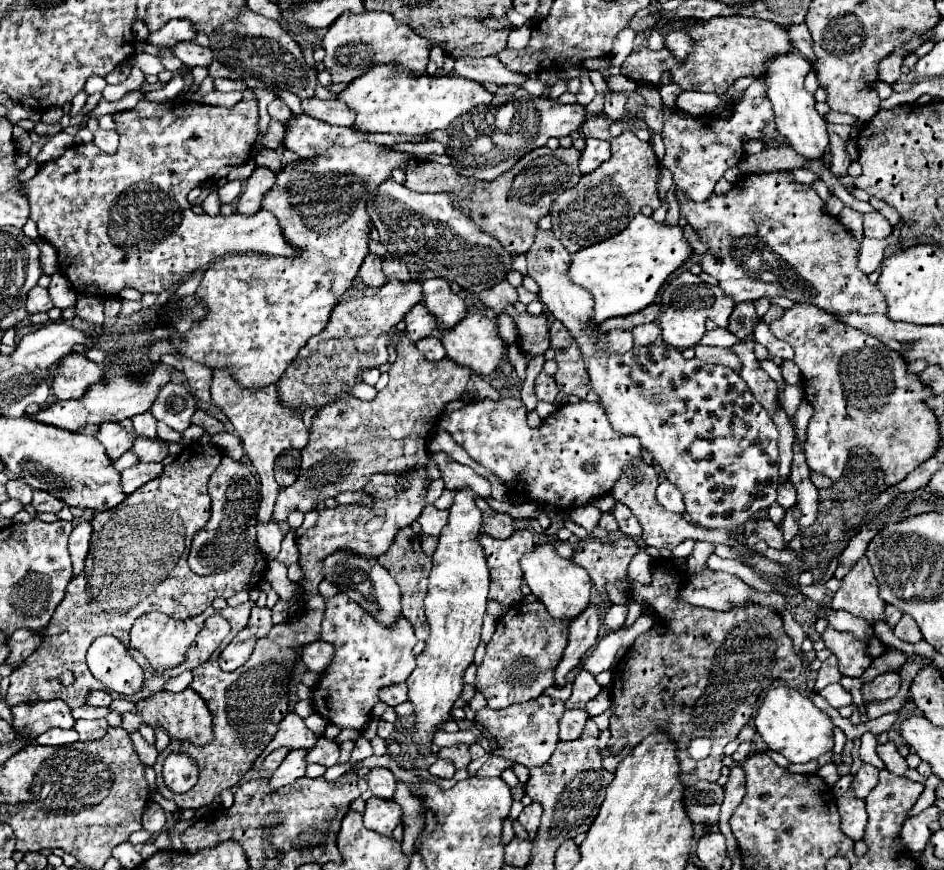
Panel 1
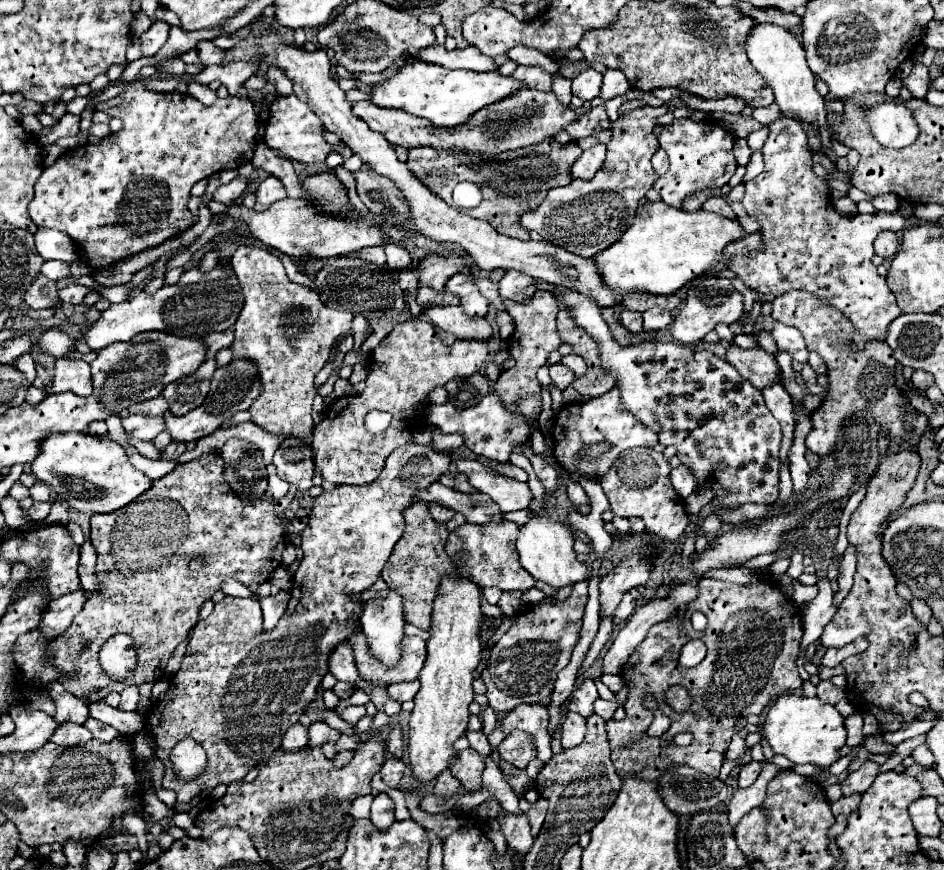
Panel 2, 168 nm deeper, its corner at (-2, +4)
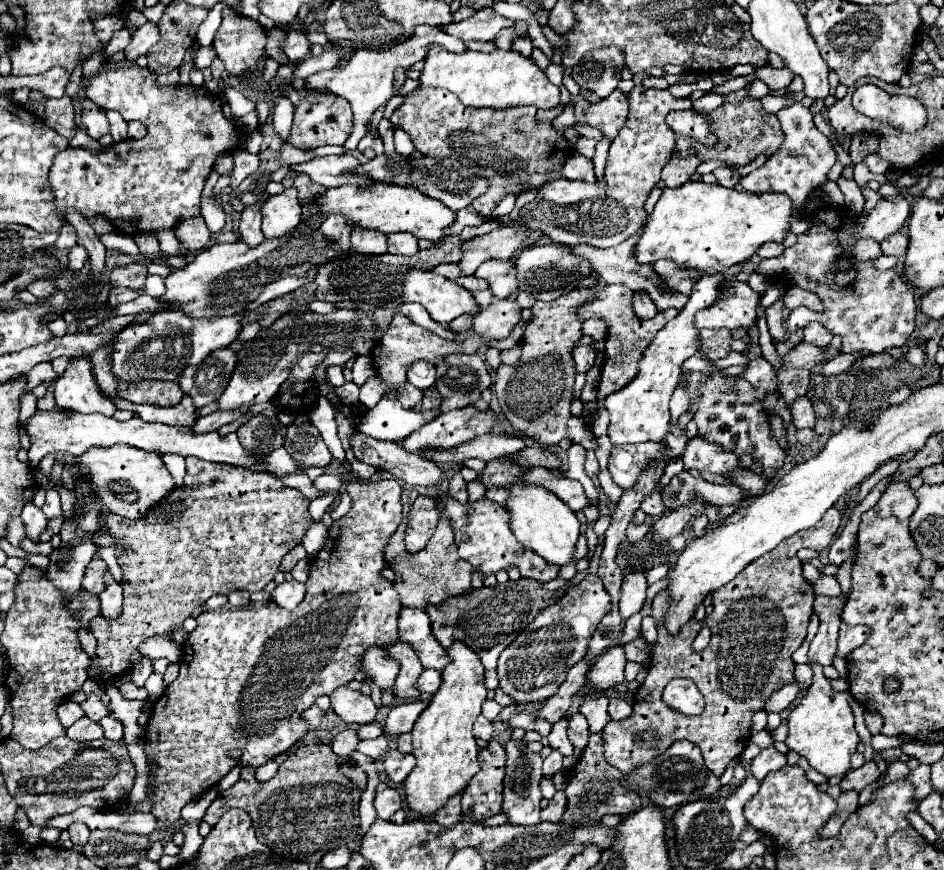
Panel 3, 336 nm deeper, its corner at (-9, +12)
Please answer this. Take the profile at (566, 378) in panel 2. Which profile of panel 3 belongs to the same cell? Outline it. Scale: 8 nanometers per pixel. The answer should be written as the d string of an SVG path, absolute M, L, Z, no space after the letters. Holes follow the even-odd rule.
M577 346L573 350L573 360L575 360L577 372L587 372L593 366L595 356L597 356L595 348L591 348L591 346Z

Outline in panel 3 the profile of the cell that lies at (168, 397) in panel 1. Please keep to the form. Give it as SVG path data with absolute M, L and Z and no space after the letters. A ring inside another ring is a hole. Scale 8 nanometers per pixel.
M219 348L211 352L203 364L185 368L179 378L179 386L187 396L193 398L195 406L207 406L223 394L235 364L237 352L231 348Z

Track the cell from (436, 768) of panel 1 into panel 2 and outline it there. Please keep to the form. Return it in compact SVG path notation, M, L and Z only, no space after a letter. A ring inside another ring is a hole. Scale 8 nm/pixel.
M444 770L438 778L436 778L436 786L434 786L434 794L436 796L452 796L456 794L460 782L452 776L450 770Z

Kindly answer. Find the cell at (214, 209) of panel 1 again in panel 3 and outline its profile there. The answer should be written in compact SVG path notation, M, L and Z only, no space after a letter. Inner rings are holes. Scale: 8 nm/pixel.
M235 150L233 152L233 160L235 160L235 168L233 168L233 182L231 186L237 188L247 176L251 176L257 168L259 168L259 156L247 152L247 150Z

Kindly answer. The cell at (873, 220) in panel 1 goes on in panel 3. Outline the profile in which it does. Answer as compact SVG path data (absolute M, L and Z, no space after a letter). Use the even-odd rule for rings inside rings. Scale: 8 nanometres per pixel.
M895 232L893 236L889 236L887 240L881 242L881 250L885 256L905 256L907 252L907 238L899 232Z

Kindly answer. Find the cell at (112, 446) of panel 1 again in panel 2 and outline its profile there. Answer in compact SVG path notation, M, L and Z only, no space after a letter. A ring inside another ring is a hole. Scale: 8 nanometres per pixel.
M128 416L122 418L122 426L128 436L136 436L140 440L154 440L164 430L164 418Z

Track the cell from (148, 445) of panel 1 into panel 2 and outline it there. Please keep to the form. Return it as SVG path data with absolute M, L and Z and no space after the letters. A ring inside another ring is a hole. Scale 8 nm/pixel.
M232 360L230 364L218 368L212 376L210 382L210 392L204 400L202 406L198 406L196 410L184 414L184 416L174 416L172 412L166 412L166 432L172 436L172 440L176 442L192 442L198 440L210 432L214 432L226 418L230 418L234 412L238 410L248 410L252 400L260 394L260 378L258 378L258 370L252 362L248 360Z

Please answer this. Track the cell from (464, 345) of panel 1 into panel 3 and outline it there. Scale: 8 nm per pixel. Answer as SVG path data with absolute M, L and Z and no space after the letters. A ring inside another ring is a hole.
M409 268L403 278L401 300L421 304L429 312L429 316L439 324L449 324L463 312L465 314L479 312L477 302L463 286L431 270L423 272L417 268Z

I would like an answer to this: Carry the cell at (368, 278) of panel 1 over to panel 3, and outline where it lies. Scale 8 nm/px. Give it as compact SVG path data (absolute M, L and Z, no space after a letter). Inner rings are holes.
M355 228L355 232L351 232L351 248L359 254L385 254L387 236L383 236L383 232L363 232L363 228Z

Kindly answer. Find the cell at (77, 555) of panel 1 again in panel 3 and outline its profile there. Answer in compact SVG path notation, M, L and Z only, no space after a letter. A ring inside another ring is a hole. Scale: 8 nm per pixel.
M107 580L107 582L109 582L107 590L101 592L101 616L107 620L115 620L123 604L123 588L115 580Z

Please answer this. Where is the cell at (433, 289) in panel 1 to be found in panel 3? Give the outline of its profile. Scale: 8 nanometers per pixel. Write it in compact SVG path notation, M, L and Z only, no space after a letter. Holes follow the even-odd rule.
M487 260L477 268L475 276L487 280L491 286L491 292L497 298L507 298L511 292L515 292L519 288L517 270L515 270L515 264L511 260L505 260L505 262Z

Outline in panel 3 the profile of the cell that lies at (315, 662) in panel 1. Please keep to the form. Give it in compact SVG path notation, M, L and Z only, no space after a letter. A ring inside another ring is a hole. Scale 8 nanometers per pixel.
M369 648L367 654L363 656L363 670L373 676L379 688L385 688L385 686L393 688L393 682L399 674L399 662L387 656L383 648Z

